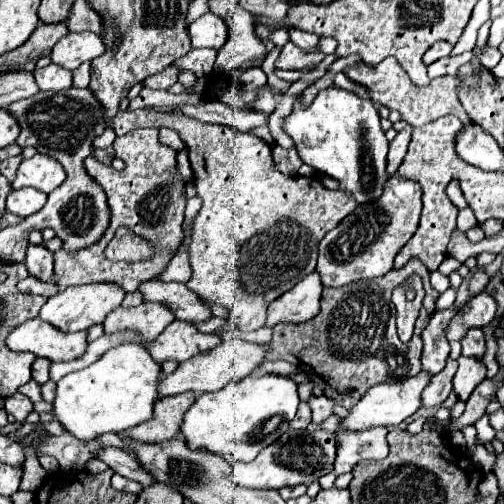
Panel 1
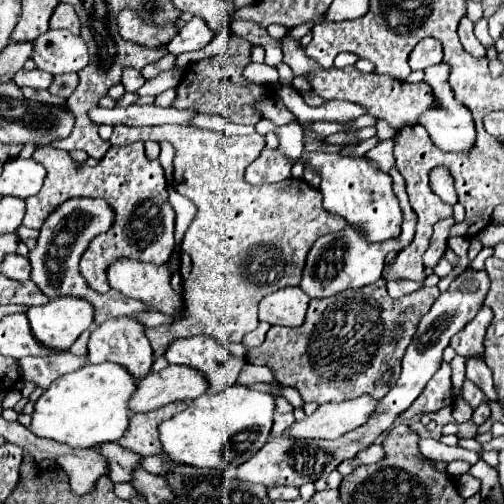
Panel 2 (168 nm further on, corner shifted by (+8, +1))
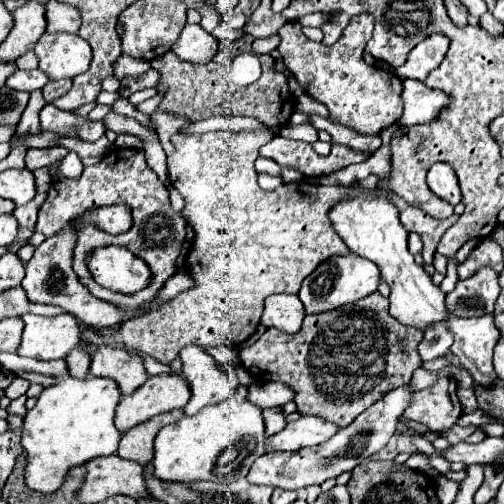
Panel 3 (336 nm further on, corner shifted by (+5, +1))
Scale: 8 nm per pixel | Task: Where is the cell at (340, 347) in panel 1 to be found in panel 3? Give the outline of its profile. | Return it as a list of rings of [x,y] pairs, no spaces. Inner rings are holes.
[[[375,291],[353,305],[341,307],[339,311],[335,309],[319,315],[307,315],[301,331],[295,335],[281,333],[279,329],[267,329],[253,345],[239,351],[239,361],[255,381],[281,381],[295,391],[297,413],[317,415],[335,423],[337,427],[347,427],[359,413],[377,403],[387,391],[409,383],[413,371],[423,365],[423,361],[417,357],[417,345],[421,339],[421,331],[405,327],[389,315],[389,299]],[[399,343],[405,345],[405,353],[399,351]]]

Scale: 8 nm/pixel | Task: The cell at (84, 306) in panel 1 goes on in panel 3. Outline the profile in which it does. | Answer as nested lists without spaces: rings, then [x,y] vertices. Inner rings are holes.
[[[63,313],[57,317],[41,317],[41,315],[23,315],[25,323],[23,341],[17,349],[21,357],[33,357],[41,361],[65,359],[67,353],[77,347],[81,327],[77,325],[77,317]]]

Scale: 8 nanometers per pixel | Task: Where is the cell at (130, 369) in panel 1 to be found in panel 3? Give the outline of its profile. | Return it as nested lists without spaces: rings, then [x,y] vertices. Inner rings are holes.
[[[63,377],[53,387],[43,389],[35,407],[27,411],[23,419],[21,445],[25,449],[25,485],[37,493],[55,493],[69,471],[95,457],[117,453],[121,433],[117,431],[113,417],[119,403],[119,387],[113,379],[93,377],[73,379]]]

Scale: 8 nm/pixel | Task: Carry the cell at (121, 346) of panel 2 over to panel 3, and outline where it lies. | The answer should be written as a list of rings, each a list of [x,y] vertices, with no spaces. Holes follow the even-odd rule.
[[[101,345],[99,351],[93,355],[89,373],[95,377],[115,379],[121,395],[133,393],[149,377],[143,361],[137,355],[131,355],[123,349],[113,349],[109,345]]]

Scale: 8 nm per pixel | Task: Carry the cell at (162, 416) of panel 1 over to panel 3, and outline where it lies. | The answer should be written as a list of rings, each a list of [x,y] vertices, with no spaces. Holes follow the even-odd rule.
[[[175,409],[169,413],[161,413],[145,423],[135,425],[133,429],[129,429],[121,443],[119,443],[119,451],[117,455],[129,461],[137,461],[139,465],[147,465],[153,459],[153,439],[159,433],[161,427],[175,423],[183,417],[183,409]]]

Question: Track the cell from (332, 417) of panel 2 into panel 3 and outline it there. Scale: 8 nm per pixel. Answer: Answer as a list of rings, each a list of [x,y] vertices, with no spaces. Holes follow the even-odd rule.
[[[313,415],[299,417],[297,421],[287,423],[283,431],[275,433],[273,437],[267,437],[267,451],[297,451],[303,447],[319,445],[333,437],[337,429],[337,425]]]

